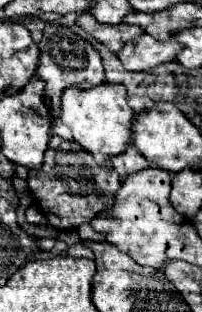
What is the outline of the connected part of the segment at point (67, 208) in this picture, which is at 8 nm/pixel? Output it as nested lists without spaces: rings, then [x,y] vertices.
[[[47,148],[41,168],[29,170],[27,184],[47,222],[57,230],[71,230],[81,224],[89,224],[93,214],[105,210],[105,206],[113,202],[113,194],[119,190],[121,178],[113,170],[111,162],[103,162],[101,166],[95,162],[93,154],[87,154],[85,150],[73,152]]]

